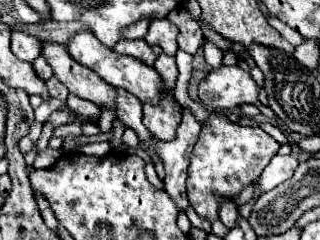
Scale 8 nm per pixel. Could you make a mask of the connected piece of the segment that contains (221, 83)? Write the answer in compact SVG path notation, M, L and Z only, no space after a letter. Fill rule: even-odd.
M240 67L212 69L198 85L198 97L210 109L232 109L242 103L252 103L260 107L263 115L275 118L272 109L260 103L258 93L258 83Z

